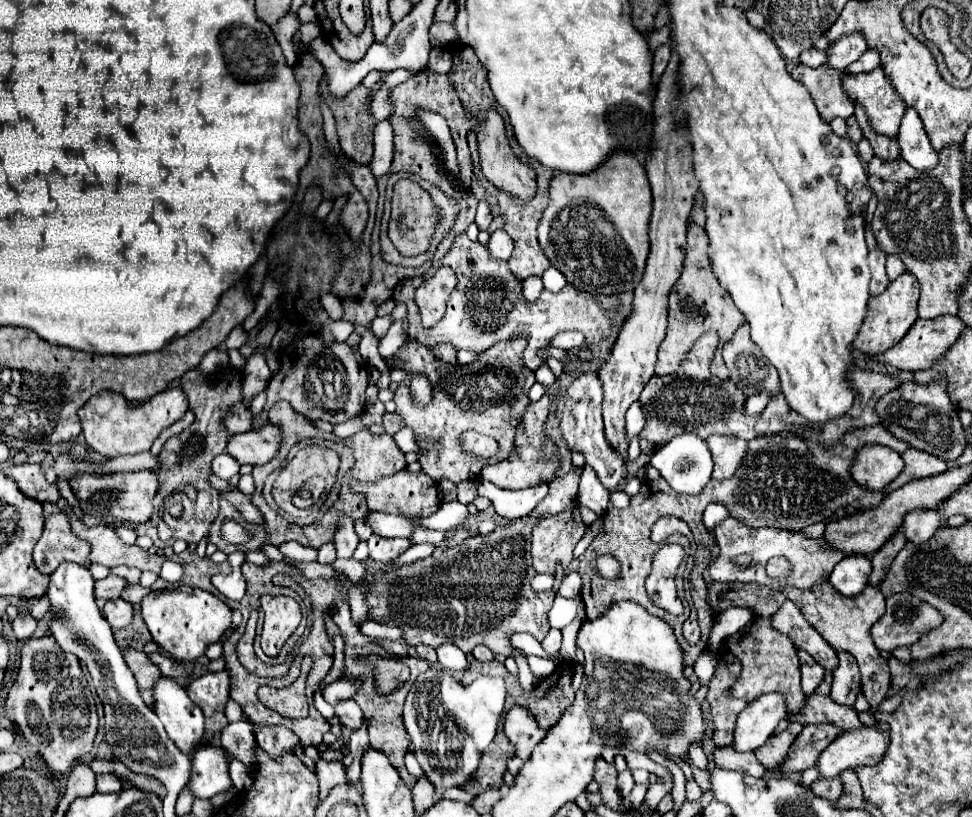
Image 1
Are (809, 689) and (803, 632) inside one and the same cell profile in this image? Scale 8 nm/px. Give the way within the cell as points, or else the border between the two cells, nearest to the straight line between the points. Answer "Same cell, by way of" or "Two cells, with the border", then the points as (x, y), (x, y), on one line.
Two cells, with the border (797, 649), (802, 649), (808, 652), (808, 654), (810, 654), (810, 656), (812, 656), (814, 660), (817, 660), (825, 668), (825, 671)

